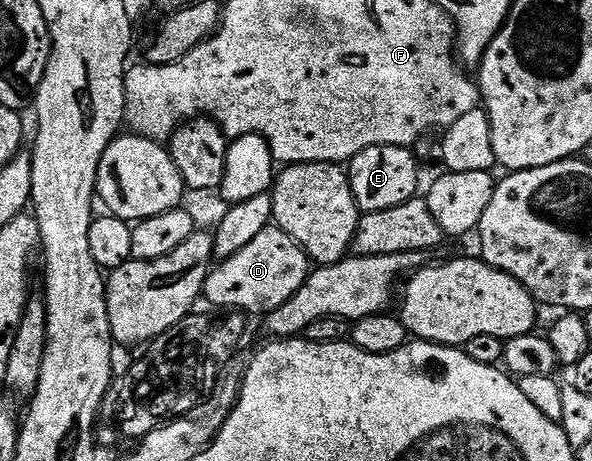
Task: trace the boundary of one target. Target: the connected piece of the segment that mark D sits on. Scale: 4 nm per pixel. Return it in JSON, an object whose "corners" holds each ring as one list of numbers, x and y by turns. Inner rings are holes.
{"corners":[[272,224,257,232,241,252,222,259,207,276,203,285,206,301,227,310,238,310,248,315,266,316,281,308,305,284,309,273,307,253,290,236]]}

